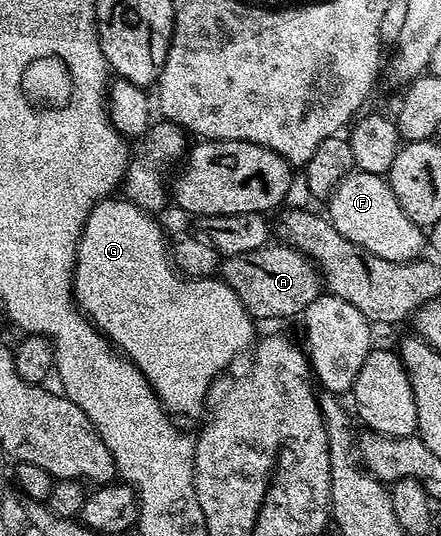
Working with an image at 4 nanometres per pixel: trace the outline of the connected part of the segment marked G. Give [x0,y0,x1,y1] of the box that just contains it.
[73,195,254,417]

